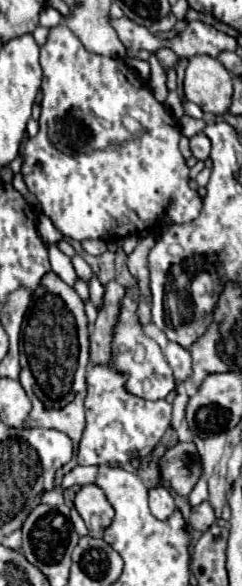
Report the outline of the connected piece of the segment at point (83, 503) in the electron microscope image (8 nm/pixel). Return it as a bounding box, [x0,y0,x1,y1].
[75,484,113,538]

